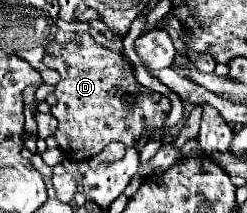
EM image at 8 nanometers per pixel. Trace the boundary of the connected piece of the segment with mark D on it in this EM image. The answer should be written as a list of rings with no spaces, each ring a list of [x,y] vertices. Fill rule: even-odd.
[[[57,30],[55,42],[59,46],[59,56],[45,54],[43,60],[61,72],[61,82],[55,90],[57,104],[51,106],[51,114],[59,122],[55,140],[59,142],[63,154],[69,156],[67,160],[89,160],[115,140],[123,142],[125,146],[133,146],[133,142],[141,140],[143,128],[153,128],[155,132],[163,128],[171,110],[171,102],[167,96],[143,88],[137,82],[135,70],[127,56],[99,46],[89,32]],[[69,40],[79,42],[79,52],[69,52],[65,48]],[[125,94],[133,94],[133,106],[125,106]]]

